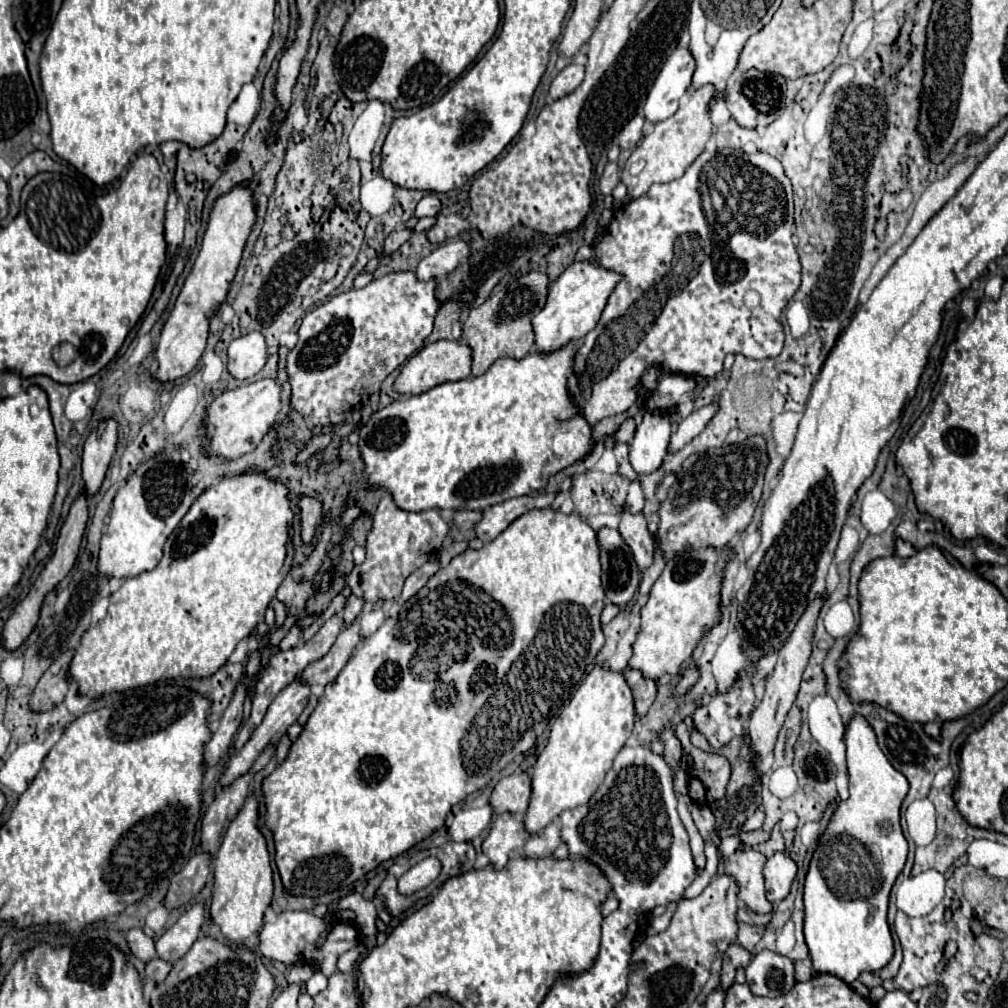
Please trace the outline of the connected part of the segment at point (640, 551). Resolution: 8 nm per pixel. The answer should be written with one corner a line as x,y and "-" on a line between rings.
621,512
621,524
619,532
627,546
631,548
633,560
637,562
639,572
649,568
655,560
655,536
647,530
647,522
643,514
631,514
631,512

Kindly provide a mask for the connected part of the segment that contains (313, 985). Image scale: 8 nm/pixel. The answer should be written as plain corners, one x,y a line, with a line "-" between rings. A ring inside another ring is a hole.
315,972
315,974
307,980
307,984
305,984
305,990
307,990
309,996
315,996
315,994
319,994
319,992
325,990
325,988
327,988
327,978
325,978
321,972

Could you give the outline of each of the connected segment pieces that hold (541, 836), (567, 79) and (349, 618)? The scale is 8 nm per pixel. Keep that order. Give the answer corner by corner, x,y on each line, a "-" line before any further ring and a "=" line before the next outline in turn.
551,822
547,828
543,828
541,832
533,834
527,840
525,858
547,858
547,856
551,856
555,852
559,842
561,842
559,826
555,822
=
567,64
551,82
549,86
549,96
551,100
559,100
573,92
585,78
585,68
581,64
=
351,594
349,600
347,600
347,604
345,604
345,610
343,610
343,622
345,622
345,626
349,626
359,616
361,608
363,608
363,600
357,598
355,594

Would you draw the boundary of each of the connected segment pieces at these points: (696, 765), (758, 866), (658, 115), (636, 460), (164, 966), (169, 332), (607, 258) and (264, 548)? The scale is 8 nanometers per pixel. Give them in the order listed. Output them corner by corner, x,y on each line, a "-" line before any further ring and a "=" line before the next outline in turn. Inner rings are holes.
677,724
675,734
681,740
683,752
693,758
693,766
691,766
691,772
689,772
689,796
691,796
691,800
697,802
697,804
711,804
711,802
715,802
717,798
721,798
725,794
723,786
729,782
729,760
723,754
719,754
719,752
711,754
711,752
703,752
703,750
695,748
689,742
689,730
687,730
685,724
=
737,852
731,858
719,862
719,874
731,874
739,884
739,898
753,912
769,912
771,902
765,898
763,888
765,858
759,852
=
675,50
665,66
661,68
647,100
645,100
645,120
657,124
677,112
679,98
687,92
691,76
695,72
695,60
689,50
=
663,410
647,412
637,424
635,436
629,442
631,466
641,474
651,474
663,464
671,436
669,414
=
153,958
145,964
145,976
151,978
153,982
157,982
157,984
161,984
167,978
169,970
171,970
171,964
161,960
161,958
=
241,182
233,186
227,194
219,196
213,202
195,266
187,276
181,288
181,294
173,306
173,312
161,330
161,342
157,344
157,350
155,350
159,370
153,374
157,380
167,382
167,380
181,378
189,374
199,362
205,350
207,334
209,334
209,320
215,316
215,312
219,310
221,302
227,296
227,290
235,278
245,242
253,232
255,218
257,218
257,206
255,206
253,188
249,186
249,182
=
729,148
719,150
719,152
701,152
681,178
665,182
665,184
653,184
645,196
641,196
637,200
629,200
627,204
617,208
611,224
607,226
607,232
603,236
599,236
595,244
581,246
575,256
577,262
591,260
591,258
597,262
597,266
621,274
621,282
617,282
613,294
609,296
599,324
595,326
595,330
591,330
577,344
573,374
569,376
569,382
567,382
569,394
575,402
575,406
581,410
581,414
585,414
585,420
589,422
589,426
595,426
603,418
623,414
635,404
637,386
639,386
641,376
647,366
659,366
665,372
673,372
673,374
713,378
723,370
723,358
727,354
743,354
743,356
755,358
755,360
777,358
781,354
783,340
785,340
783,326
781,326
781,312
801,284
801,262
797,256
797,248
793,244
793,188
791,188
791,182
783,172
781,162
769,154
763,154
763,152
745,154
745,152
733,152
=
251,470
247,474
241,476
233,476
233,478
223,478
221,482
213,484
207,492
203,492
189,508
189,512
183,516
183,520
179,522
177,530
173,530
173,534
167,538
165,546
163,546
163,558
157,564
157,568
153,568
151,572
143,572
135,578
127,578
123,582
123,586
109,596
109,610
107,616
103,620
99,620
95,626
91,626
89,630
85,630
85,634
81,636
81,644
75,650
75,656
69,664
67,670
67,678
77,684
77,690
81,696
87,698
101,698
105,694
111,692
125,692
137,686
147,686
159,680
173,680
173,678
207,678
209,674
215,674
231,656
231,652
235,650
235,646
247,638
253,628
257,626
257,622
261,620
261,616
265,614
267,606
271,604
271,600
275,598
277,588
283,582
283,562
285,562
285,554
287,554
287,540
289,540
289,526
293,522
293,512
287,500
287,488
279,482
269,480
263,472
259,470

